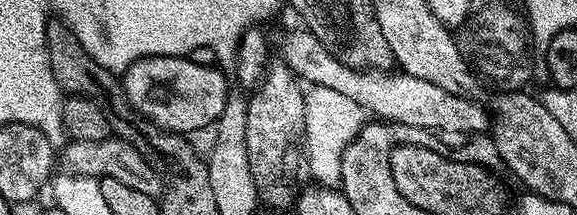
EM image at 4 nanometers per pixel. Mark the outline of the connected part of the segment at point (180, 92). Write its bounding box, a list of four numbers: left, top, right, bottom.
[120,56,232,136]

